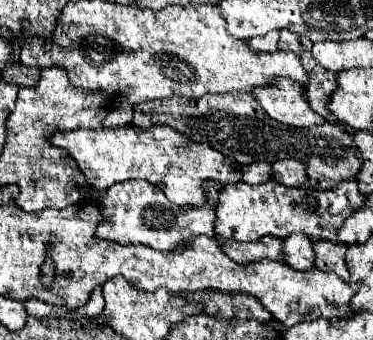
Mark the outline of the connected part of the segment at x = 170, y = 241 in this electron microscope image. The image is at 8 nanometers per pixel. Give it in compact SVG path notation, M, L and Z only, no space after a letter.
M128 180L120 182L100 198L100 214L102 220L96 226L96 236L100 240L110 240L116 244L142 244L150 246L160 252L174 252L176 248L184 248L192 244L196 236L214 236L214 210L216 210L216 200L220 194L220 186L214 182L206 184L208 190L208 202L202 208L194 206L176 206L172 204L164 192L160 192L154 184L146 180Z

